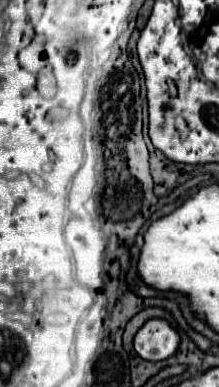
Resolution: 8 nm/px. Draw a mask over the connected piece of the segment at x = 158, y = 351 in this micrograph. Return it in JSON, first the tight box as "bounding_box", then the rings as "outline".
{"bounding_box":[135,320,179,360],"outline":[[[149,320],[135,336],[135,352],[143,360],[165,360],[179,346],[179,334],[165,320]]]}

